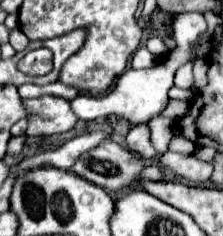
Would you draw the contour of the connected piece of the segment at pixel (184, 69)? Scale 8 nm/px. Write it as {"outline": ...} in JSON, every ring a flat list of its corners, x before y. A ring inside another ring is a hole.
{"outline":[[187,62,181,66,174,77,174,85,178,88,190,88,193,85,193,63]]}

